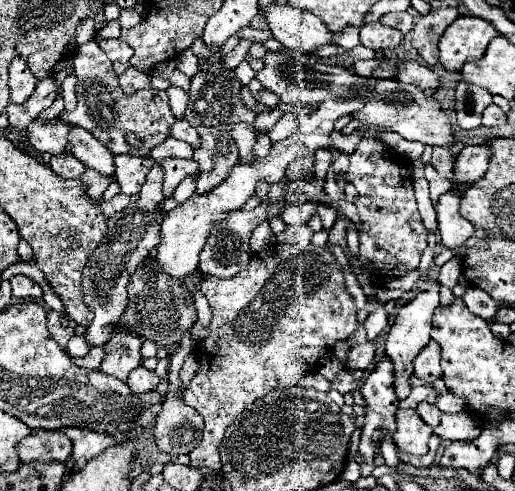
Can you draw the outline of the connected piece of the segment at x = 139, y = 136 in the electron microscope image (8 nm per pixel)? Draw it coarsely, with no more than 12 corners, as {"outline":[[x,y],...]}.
{"outline":[[95,40],[77,48],[77,106],[59,120],[111,154],[169,136],[167,92],[127,96]]}

